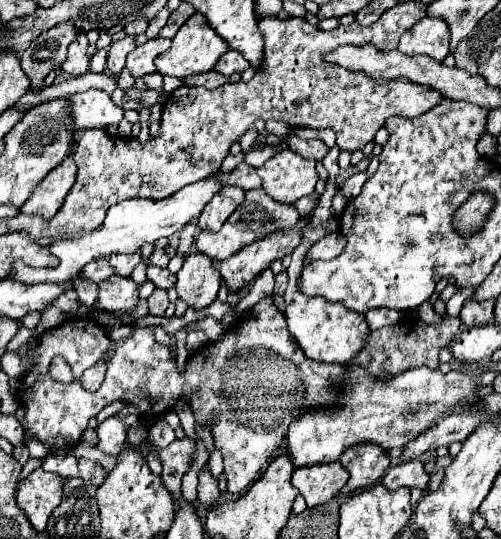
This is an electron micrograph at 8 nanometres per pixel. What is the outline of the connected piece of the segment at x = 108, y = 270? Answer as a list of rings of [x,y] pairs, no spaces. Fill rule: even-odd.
[[[97,259],[97,261],[91,261],[89,265],[85,265],[85,269],[81,269],[79,277],[81,277],[81,279],[89,279],[89,281],[93,281],[93,283],[101,283],[101,281],[105,281],[107,277],[111,277],[113,273],[115,273],[115,271],[113,271],[113,267],[109,265],[107,259]]]

